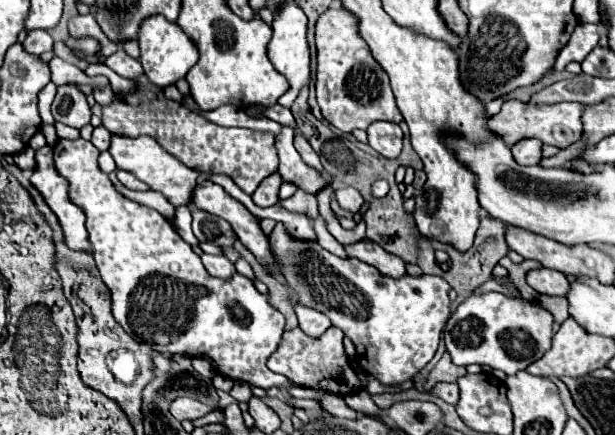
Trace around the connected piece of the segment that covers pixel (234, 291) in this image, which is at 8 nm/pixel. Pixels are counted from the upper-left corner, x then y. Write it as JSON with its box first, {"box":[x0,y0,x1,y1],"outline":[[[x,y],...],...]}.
{"box":[53,139,297,387],"outline":[[[57,139],[53,153],[57,171],[69,181],[71,201],[81,207],[87,217],[93,257],[103,283],[111,291],[115,321],[125,329],[129,337],[141,345],[149,345],[155,351],[207,357],[217,373],[229,379],[247,381],[255,387],[297,386],[287,377],[269,371],[267,367],[267,359],[281,343],[285,317],[269,305],[267,297],[261,295],[247,277],[239,273],[235,273],[229,281],[211,277],[201,263],[201,257],[179,237],[173,225],[169,225],[161,213],[129,201],[115,189],[115,185],[97,165],[99,151],[91,141]]]}

